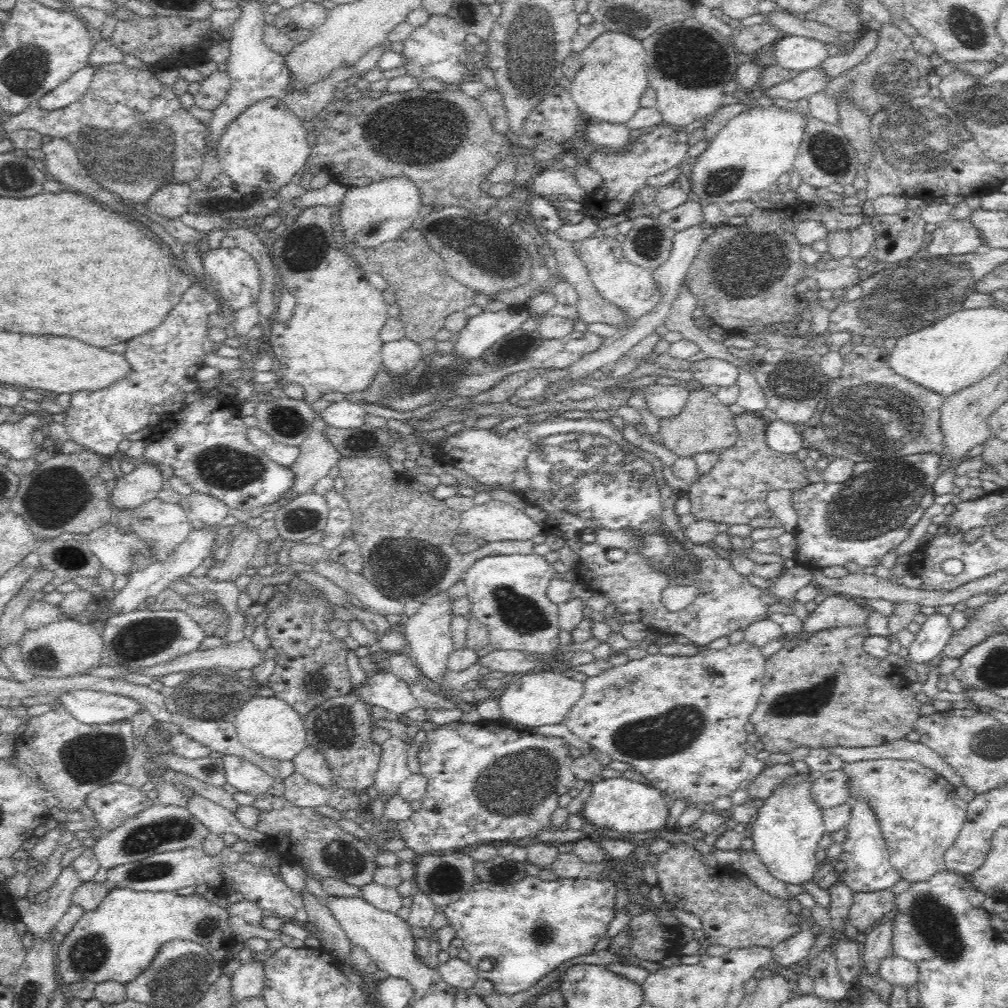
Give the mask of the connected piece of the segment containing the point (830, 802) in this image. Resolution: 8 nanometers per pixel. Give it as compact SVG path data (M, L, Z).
M842 770L823 773L810 788L812 801L821 811L846 803L848 799L847 778Z

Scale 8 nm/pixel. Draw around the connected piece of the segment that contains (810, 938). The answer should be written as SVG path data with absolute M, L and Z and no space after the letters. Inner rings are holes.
M804 920L800 921L801 931L791 939L781 942L776 948L772 949L772 968L792 968L794 964L798 964L801 960L806 959L808 951L814 946L816 935L814 928L818 928L815 924L807 924Z

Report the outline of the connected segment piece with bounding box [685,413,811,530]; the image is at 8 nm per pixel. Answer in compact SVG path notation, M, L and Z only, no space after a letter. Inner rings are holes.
M745 413L741 416L735 416L735 425L740 433L738 442L734 444L734 447L719 454L719 462L707 475L702 475L686 488L685 491L689 493L691 500L690 512L695 520L708 519L730 525L745 524L753 530L781 526L781 522L776 520L775 515L767 505L768 494L775 490L806 488L811 483L807 477L809 472L800 461L796 461L796 456L777 454L768 447L765 435L768 422L759 414Z

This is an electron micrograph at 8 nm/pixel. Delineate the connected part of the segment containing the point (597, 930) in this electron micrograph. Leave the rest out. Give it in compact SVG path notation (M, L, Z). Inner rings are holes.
M528 875L507 886L480 881L454 904L447 906L443 912L448 919L448 925L456 930L457 938L462 940L469 954L467 962L477 972L479 978L493 982L500 994L512 996L526 992L538 980L542 980L546 974L565 962L570 962L578 956L592 954L596 944L608 936L606 931L619 911L618 908L615 909L615 896L615 883L608 879L598 880L590 877L546 881L540 879L538 875ZM482 958L494 958L495 968L489 972L480 970L478 962Z

